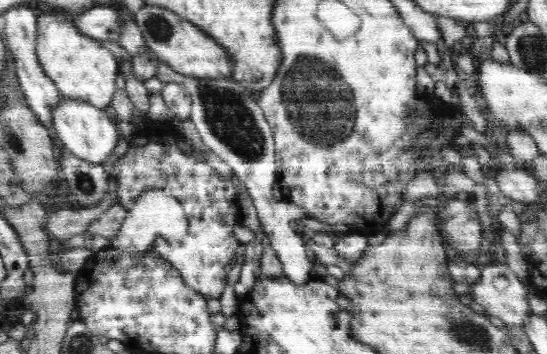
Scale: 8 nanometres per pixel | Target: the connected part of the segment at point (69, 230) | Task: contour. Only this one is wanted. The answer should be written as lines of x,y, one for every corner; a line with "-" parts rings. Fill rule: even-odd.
106,192
106,195
103,195
102,199
91,208
71,206
49,211
44,229
64,245
70,237
85,234
88,225
100,219
100,215
116,203
114,199
117,199
116,193
110,196
110,193

